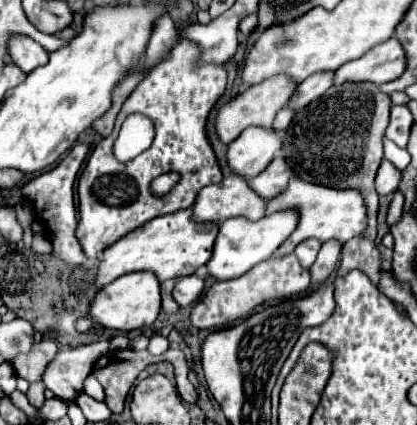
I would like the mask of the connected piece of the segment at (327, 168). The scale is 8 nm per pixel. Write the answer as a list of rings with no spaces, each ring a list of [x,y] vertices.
[[[350,81],[330,87],[320,99],[300,109],[286,129],[284,135],[284,155],[296,167],[296,175],[304,181],[330,185],[336,189],[358,187],[368,205],[368,229],[346,241],[342,247],[342,261],[338,275],[346,275],[352,269],[366,273],[374,285],[378,283],[380,253],[376,249],[376,217],[378,217],[378,193],[374,187],[376,171],[384,157],[384,131],[390,121],[390,97],[380,91],[380,85],[370,81]]]

